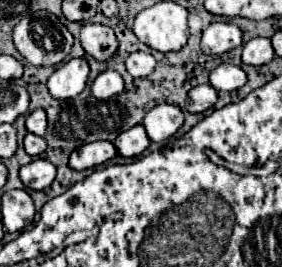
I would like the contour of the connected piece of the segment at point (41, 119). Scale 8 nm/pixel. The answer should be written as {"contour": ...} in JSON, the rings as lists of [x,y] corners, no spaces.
{"contour":[[[42,108],[34,110],[34,112],[26,118],[26,128],[28,128],[28,132],[42,136],[44,130],[46,130],[46,112],[44,112]]]}

